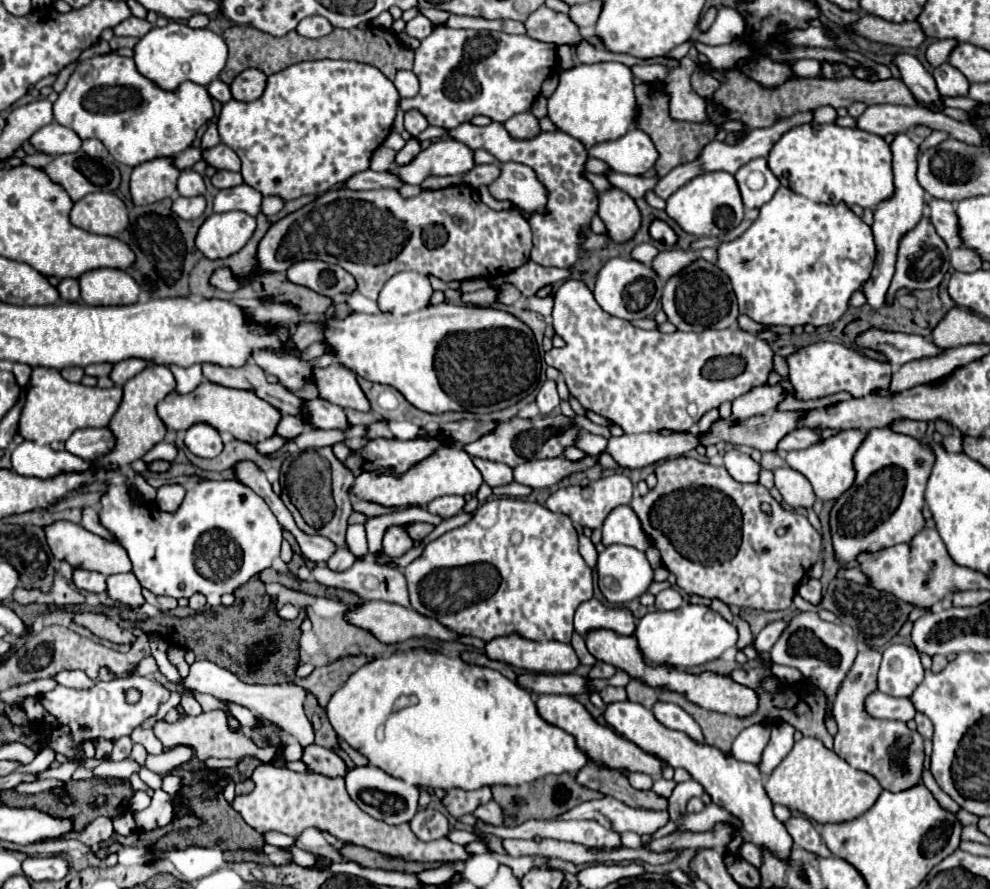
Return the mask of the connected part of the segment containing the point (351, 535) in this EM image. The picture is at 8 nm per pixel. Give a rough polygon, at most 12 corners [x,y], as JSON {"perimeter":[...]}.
{"perimeter":[[350,525],[346,545],[358,559],[368,555],[364,525]]}

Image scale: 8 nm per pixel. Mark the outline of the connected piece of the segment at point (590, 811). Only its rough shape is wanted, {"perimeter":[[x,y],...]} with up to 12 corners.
{"perimeter":[[614,797],[584,801],[556,819],[594,819],[616,833],[652,835],[668,813]]}

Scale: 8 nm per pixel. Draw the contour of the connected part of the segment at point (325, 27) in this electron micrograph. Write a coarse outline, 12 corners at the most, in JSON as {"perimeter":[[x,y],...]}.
{"perimeter":[[306,17],[296,31],[302,37],[318,39],[334,27],[326,17]]}

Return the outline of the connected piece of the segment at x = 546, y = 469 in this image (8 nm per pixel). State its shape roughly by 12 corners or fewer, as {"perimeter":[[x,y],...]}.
{"perimeter":[[598,457],[578,463],[556,459],[526,461],[514,481],[532,489],[552,487],[562,477],[592,467]]}

